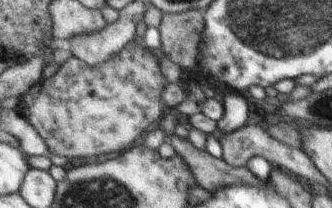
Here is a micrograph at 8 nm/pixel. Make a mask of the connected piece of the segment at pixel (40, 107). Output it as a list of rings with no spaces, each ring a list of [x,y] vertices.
[[[135,37],[119,55],[102,66],[90,66],[75,56],[70,57],[52,77],[42,78],[24,93],[19,111],[45,140],[49,153],[83,159],[103,153],[119,153],[141,142],[167,110],[159,101],[159,95],[168,83],[159,72],[158,58],[151,56],[146,48],[142,39]]]

